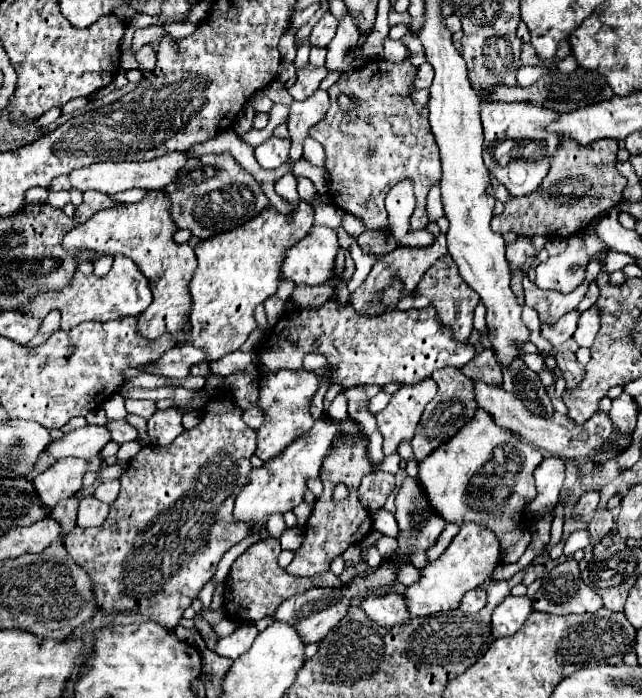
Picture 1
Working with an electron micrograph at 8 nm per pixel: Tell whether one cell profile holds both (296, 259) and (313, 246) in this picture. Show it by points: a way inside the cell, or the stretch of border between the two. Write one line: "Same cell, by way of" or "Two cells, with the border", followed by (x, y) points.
Same cell, by way of (297, 259)

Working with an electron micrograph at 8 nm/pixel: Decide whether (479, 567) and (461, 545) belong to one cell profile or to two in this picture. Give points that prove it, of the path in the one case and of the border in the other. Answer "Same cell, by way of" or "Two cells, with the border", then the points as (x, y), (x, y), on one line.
Same cell, by way of (465, 563)

